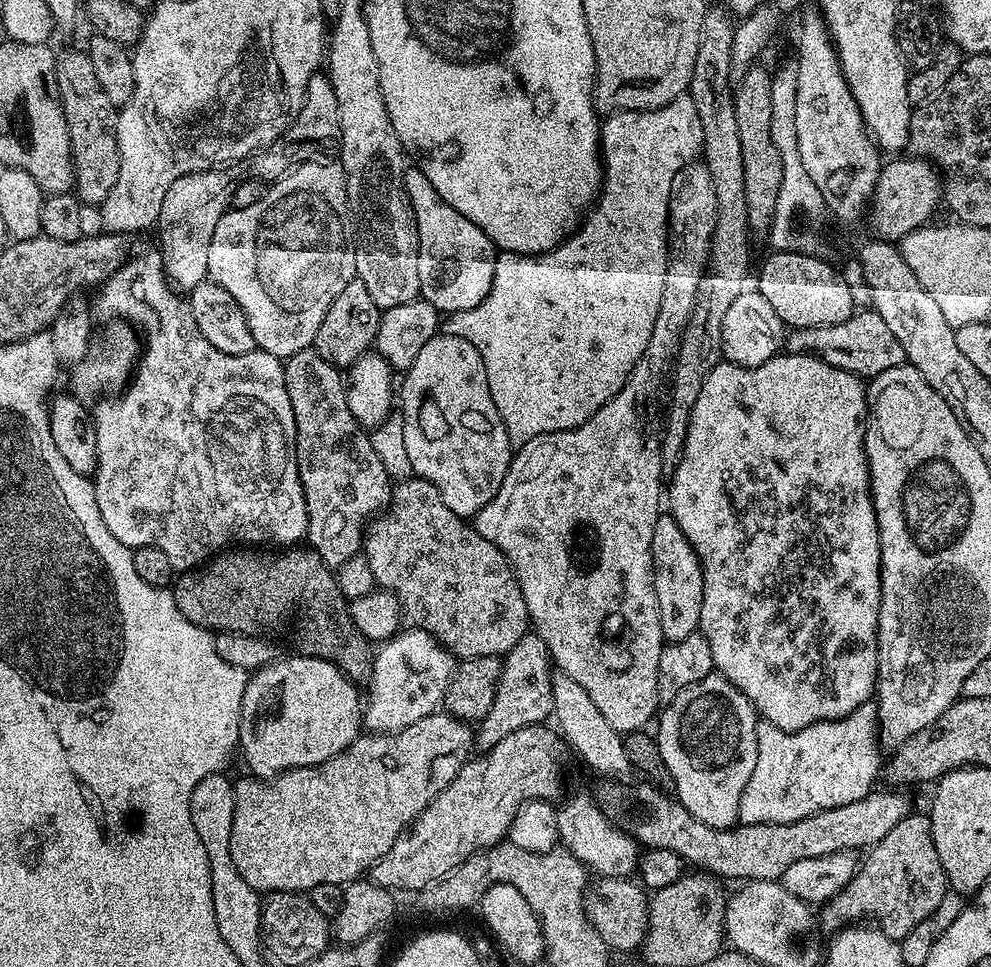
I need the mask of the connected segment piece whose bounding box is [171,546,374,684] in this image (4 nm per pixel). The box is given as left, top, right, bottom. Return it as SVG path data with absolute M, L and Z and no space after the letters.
M228 548L204 565L183 571L175 579L171 593L179 613L188 622L212 632L247 636L270 634L295 607L308 602L305 624L294 640L297 653L330 661L356 684L365 683L371 675L371 643L354 626L333 569L310 548Z

